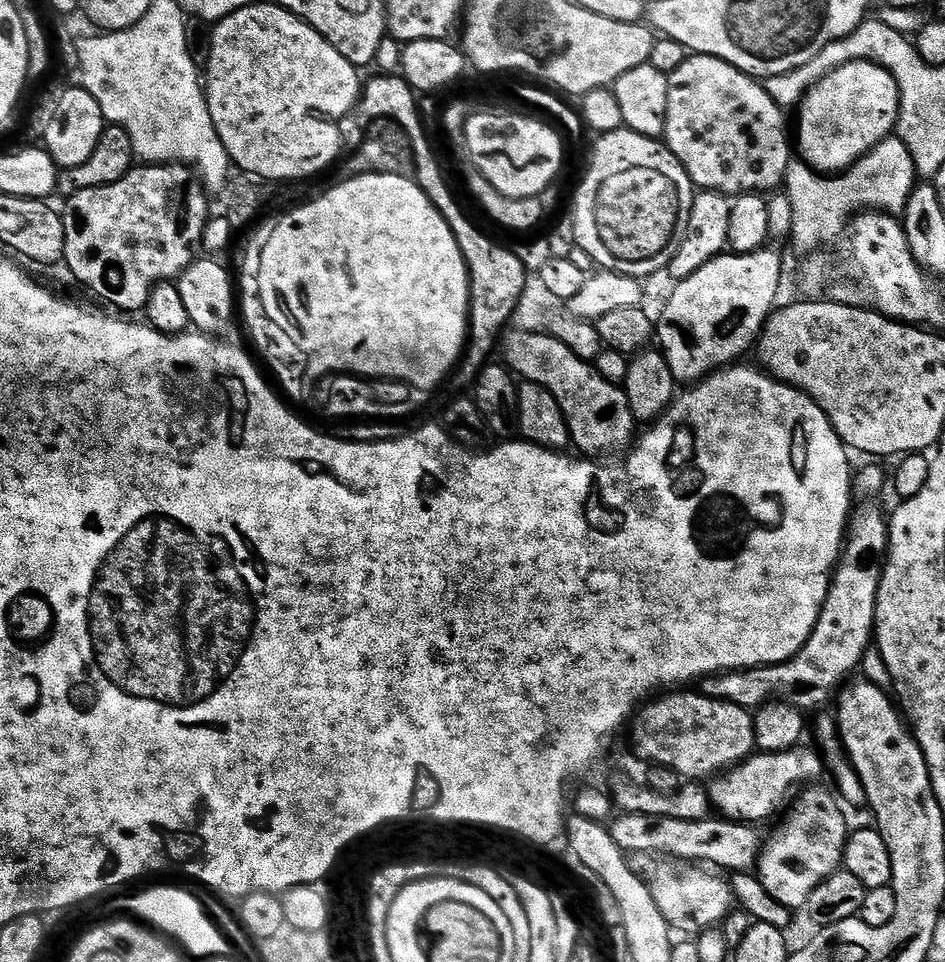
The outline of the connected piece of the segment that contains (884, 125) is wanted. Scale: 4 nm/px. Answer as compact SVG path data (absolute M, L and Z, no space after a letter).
M854 60L835 68L828 76L823 76L813 84L798 105L800 111L800 152L802 160L821 174L847 172L872 148L897 131L900 119L900 91L896 79L880 64L870 60Z

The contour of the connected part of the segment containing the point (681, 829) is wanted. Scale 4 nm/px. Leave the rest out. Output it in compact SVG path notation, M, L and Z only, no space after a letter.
M627 813L621 815L609 832L625 852L670 852L684 862L710 862L733 872L746 872L759 861L760 836L753 825L722 818L682 821L668 816Z

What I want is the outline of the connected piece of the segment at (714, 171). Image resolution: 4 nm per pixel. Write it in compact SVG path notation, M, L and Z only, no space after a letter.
M699 54L689 55L678 66L678 70L670 73L669 77L669 105L666 106L665 126L662 135L663 143L676 155L678 162L688 172L693 185L697 189L709 192L723 192L729 198L735 198L745 194L772 194L785 183L790 155L788 155L788 136L784 133L785 109L776 104L774 98L768 93L767 87L757 77L747 76L742 70L738 70L735 64L727 64L724 60L719 60L717 56L701 56Z

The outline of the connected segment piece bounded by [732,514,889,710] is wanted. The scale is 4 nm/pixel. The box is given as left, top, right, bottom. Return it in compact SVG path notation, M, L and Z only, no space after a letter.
M876 514L862 516L860 533L851 533L850 539L845 545L841 561L833 573L829 583L827 600L821 608L819 622L812 631L811 638L804 644L799 654L794 659L782 664L764 665L762 668L752 668L752 676L740 676L740 680L732 680L736 688L740 688L740 695L747 699L750 694L750 686L757 688L757 705L764 705L773 699L774 691L790 694L791 703L801 710L809 710L822 705L845 683L844 678L852 673L860 664L868 648L871 649L875 635L877 592L880 589L880 576L883 572L880 562L871 560L870 554L883 555L888 549L888 525L887 519Z

